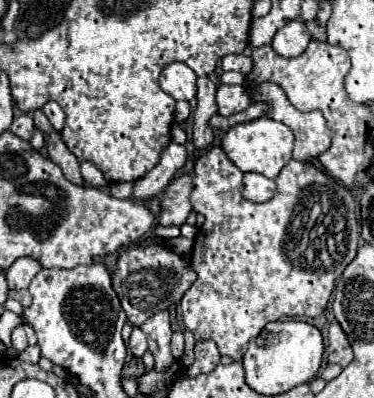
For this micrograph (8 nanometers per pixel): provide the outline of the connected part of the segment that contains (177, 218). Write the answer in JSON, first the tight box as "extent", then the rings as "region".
{"extent":[159,175,193,227],"region":[[[179,175],[171,181],[171,185],[165,189],[161,199],[159,225],[181,227],[187,221],[187,215],[191,213],[191,201],[189,201],[191,191],[193,191],[193,183],[189,175]]]}

